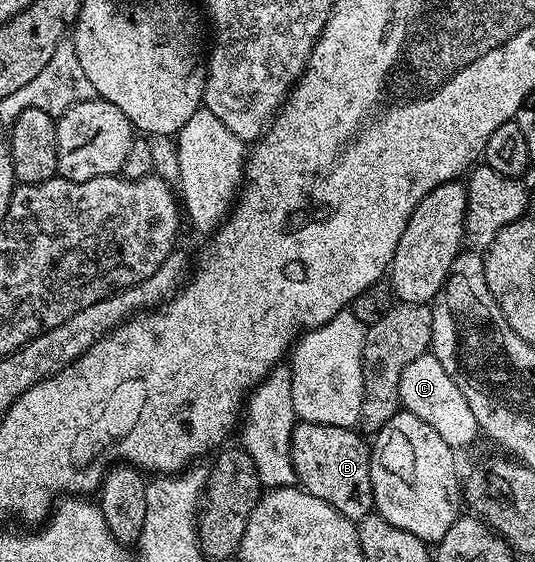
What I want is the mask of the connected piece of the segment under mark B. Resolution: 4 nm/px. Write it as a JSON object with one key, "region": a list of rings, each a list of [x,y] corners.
{"region":[[[297,422],[292,434],[292,460],[296,483],[318,501],[326,501],[342,517],[359,521],[373,514],[372,482],[370,481],[369,440],[359,430],[334,425]]]}

